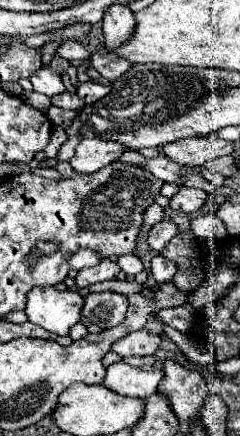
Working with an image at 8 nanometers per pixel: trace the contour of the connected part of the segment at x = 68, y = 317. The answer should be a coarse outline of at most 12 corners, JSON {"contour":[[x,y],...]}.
{"contour":[[33,288],[29,322],[67,336],[81,320],[77,290]]}

